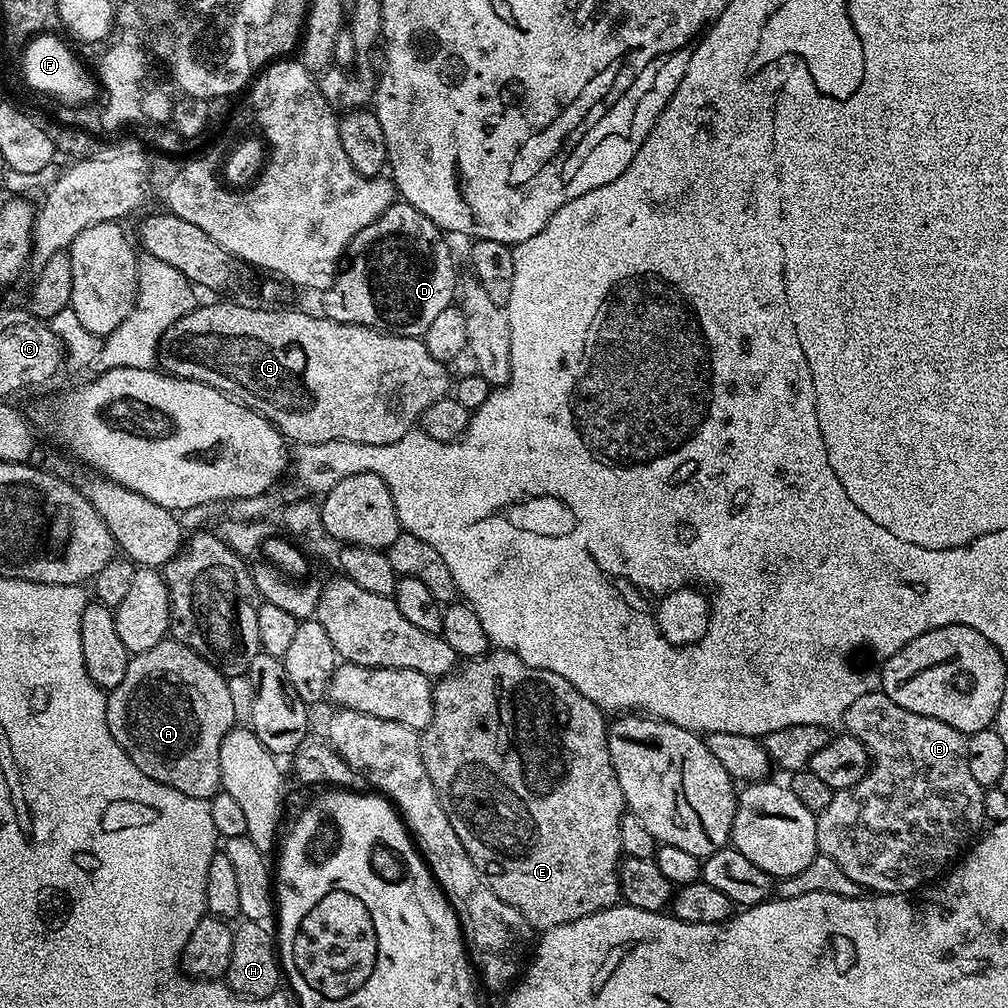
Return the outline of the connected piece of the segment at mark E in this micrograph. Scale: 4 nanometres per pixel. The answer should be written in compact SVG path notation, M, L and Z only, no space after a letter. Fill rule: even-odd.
M496 648L478 660L464 660L455 670L435 681L432 690L432 720L420 732L420 753L426 766L426 774L430 782L434 782L434 790L442 802L442 810L446 810L446 818L450 818L450 826L454 826L454 834L458 834L458 842L466 846L466 854L470 854L470 862L483 876L484 881L510 906L522 914L529 929L547 930L554 926L562 926L566 922L574 922L583 916L614 908L621 903L620 894L620 839L618 826L622 822L626 805L622 786L618 786L618 774L614 774L614 762L610 762L608 749L608 725L604 709L599 708L586 694L578 694L566 678L558 678L550 670L532 668L518 654L507 652L505 648Z

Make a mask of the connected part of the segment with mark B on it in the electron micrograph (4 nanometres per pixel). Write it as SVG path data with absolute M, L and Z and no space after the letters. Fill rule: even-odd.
M883 690L867 692L862 694L862 698L857 698L851 704L850 710L846 710L842 727L844 727L843 731L847 735L858 738L858 742L862 742L862 746L870 754L870 763L868 772L862 778L862 782L858 782L849 788L833 791L830 806L826 806L826 810L822 810L816 816L816 846L819 855L834 858L834 862L838 862L838 870L842 870L842 874L846 874L846 878L854 878L854 882L861 890L867 890L872 894L915 893L919 889L916 888L919 884L925 883L924 885L927 885L932 882L927 882L927 880L934 879L936 875L939 877L973 843L974 837L981 831L981 829L979 830L980 823L984 824L986 820L983 812L985 789L981 788L978 782L974 782L974 778L970 774L968 741L965 733L954 730L954 726L946 726L946 722L938 722L938 718L926 718L922 714L914 714L910 710L898 706L898 702L894 702ZM876 728L888 729L876 736Z

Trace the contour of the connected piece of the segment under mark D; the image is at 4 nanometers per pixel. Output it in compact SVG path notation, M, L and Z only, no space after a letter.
M403 202L392 204L348 245L346 263L337 271L336 281L322 293L323 315L339 324L379 328L393 336L423 337L424 332L430 330L430 322L434 322L442 310L453 307L458 296L456 260L444 239L446 236L442 229L426 218L422 210Z

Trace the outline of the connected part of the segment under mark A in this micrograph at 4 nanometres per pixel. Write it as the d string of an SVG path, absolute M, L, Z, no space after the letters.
M165 638L145 652L137 652L129 659L122 682L107 693L106 726L122 750L150 778L190 794L190 798L211 800L220 786L218 750L222 750L222 738L237 723L238 713L230 698L230 686L224 673L219 672L206 658L202 658L190 646L171 638Z

